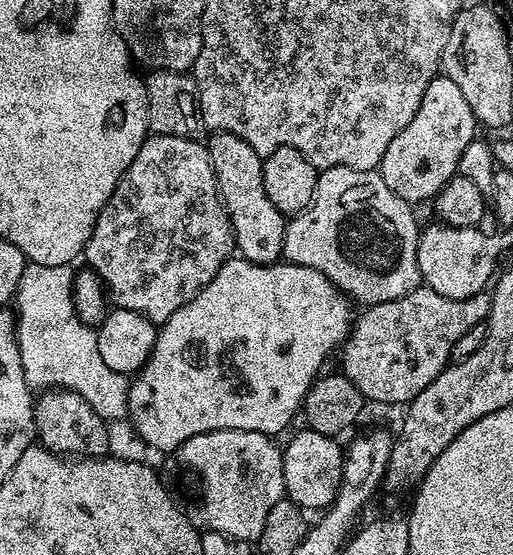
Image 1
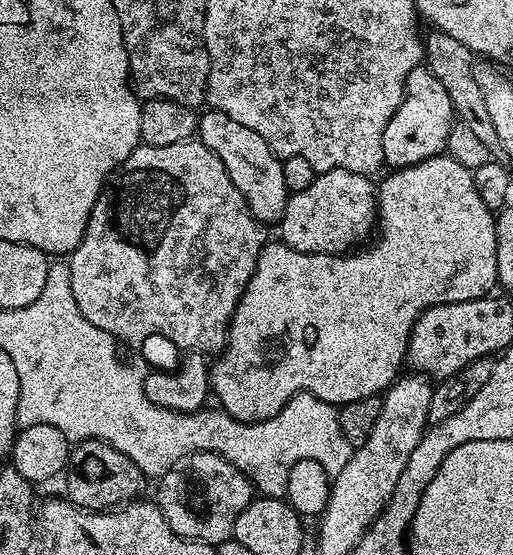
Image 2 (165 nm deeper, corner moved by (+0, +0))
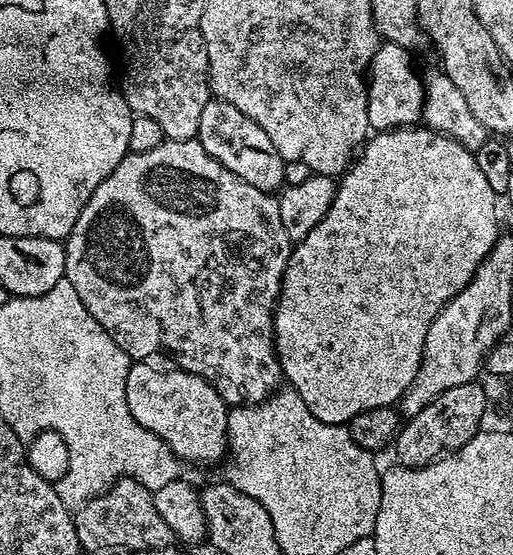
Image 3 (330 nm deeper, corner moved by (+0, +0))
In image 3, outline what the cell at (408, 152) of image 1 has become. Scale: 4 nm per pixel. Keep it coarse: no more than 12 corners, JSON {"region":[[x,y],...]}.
{"region":[[381,43],[370,61],[368,126],[421,123],[424,81],[409,49]]}

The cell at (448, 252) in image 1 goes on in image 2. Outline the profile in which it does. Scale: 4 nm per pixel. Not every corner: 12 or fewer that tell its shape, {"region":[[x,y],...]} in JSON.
{"region":[[447,154],[378,184],[376,244],[269,242],[210,364],[239,420],[401,375],[427,308],[497,287]]}

